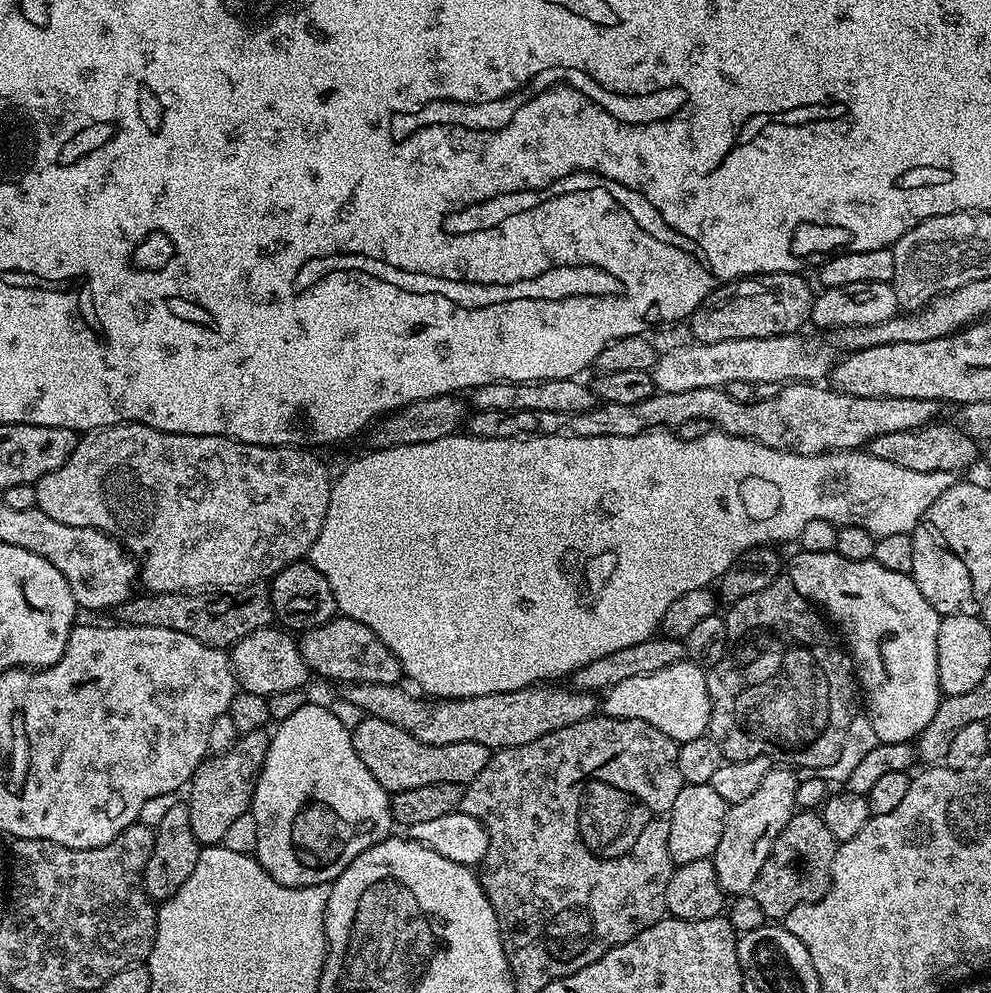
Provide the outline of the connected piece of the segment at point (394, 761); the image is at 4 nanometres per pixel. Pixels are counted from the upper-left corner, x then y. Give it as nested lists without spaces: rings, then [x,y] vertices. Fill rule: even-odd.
[[[373,716],[360,718],[351,733],[358,758],[366,762],[366,770],[374,774],[374,778],[389,794],[442,782],[466,786],[474,778],[478,778],[478,774],[482,774],[482,766],[486,766],[490,755],[490,749],[478,742],[454,742],[450,746],[430,746],[426,742],[418,742],[418,738],[414,738],[406,730]]]

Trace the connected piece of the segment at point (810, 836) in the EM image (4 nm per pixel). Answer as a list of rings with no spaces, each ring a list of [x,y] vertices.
[[[800,810],[793,814],[782,834],[778,834],[770,858],[766,858],[750,893],[754,898],[758,898],[758,906],[762,906],[764,915],[769,921],[783,921],[798,906],[813,904],[825,896],[832,884],[837,847],[838,842],[830,834],[830,830],[826,830],[823,815],[812,810]]]

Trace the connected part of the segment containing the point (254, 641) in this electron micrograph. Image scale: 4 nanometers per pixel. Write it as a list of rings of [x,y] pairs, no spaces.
[[[269,626],[254,630],[249,636],[232,645],[230,659],[237,685],[245,692],[264,697],[273,696],[282,690],[303,689],[308,676],[310,677],[310,669],[302,658],[299,643],[291,638],[293,639],[287,631]]]

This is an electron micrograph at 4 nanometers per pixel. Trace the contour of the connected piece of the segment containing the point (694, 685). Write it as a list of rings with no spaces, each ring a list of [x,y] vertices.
[[[685,658],[674,666],[666,666],[666,670],[654,670],[654,674],[626,678],[626,682],[611,685],[603,693],[602,712],[603,715],[614,718],[650,722],[650,726],[658,726],[662,734],[677,742],[698,738],[708,732],[708,723],[712,717],[705,669]]]

